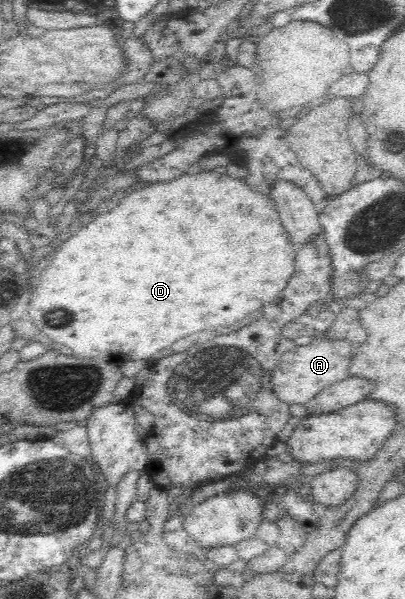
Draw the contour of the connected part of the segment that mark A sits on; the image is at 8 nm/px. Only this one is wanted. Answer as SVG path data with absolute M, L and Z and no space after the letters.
M313 338L307 346L295 346L291 351L279 356L277 367L273 370L271 383L279 399L289 404L305 405L313 400L321 390L349 376L353 345L348 339Z

